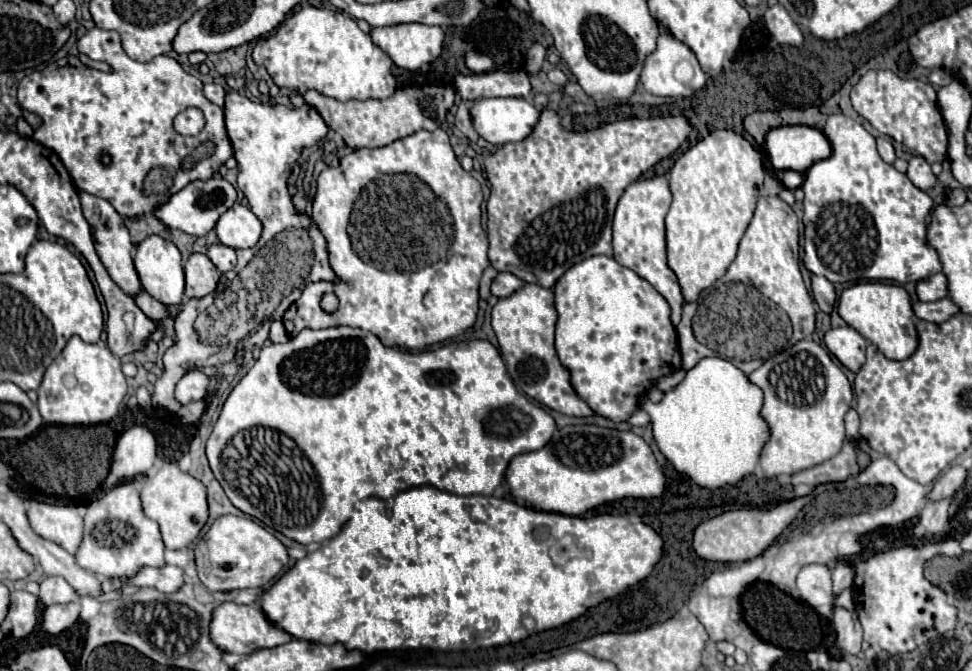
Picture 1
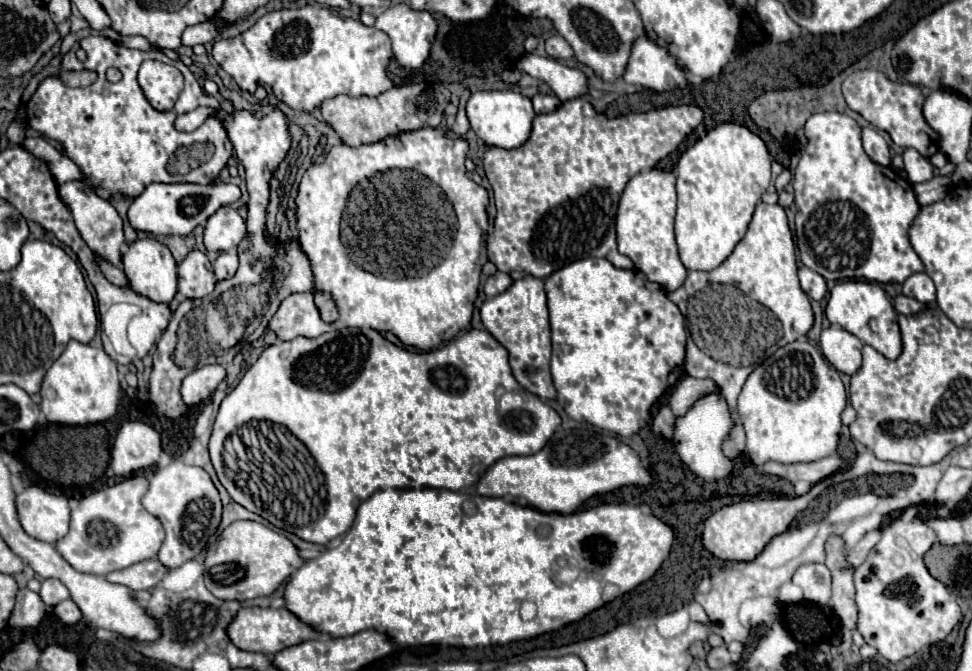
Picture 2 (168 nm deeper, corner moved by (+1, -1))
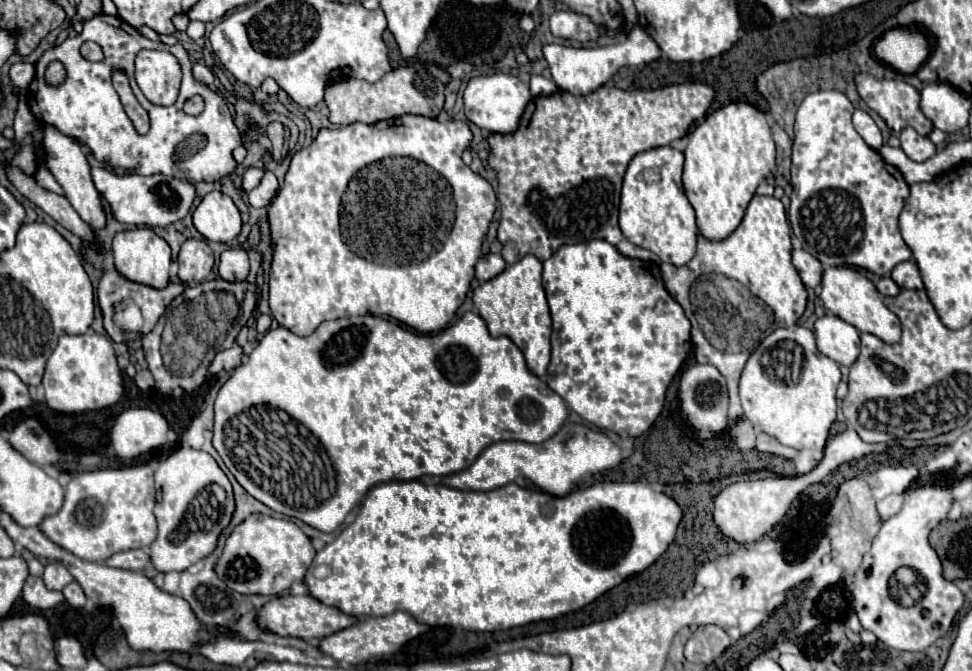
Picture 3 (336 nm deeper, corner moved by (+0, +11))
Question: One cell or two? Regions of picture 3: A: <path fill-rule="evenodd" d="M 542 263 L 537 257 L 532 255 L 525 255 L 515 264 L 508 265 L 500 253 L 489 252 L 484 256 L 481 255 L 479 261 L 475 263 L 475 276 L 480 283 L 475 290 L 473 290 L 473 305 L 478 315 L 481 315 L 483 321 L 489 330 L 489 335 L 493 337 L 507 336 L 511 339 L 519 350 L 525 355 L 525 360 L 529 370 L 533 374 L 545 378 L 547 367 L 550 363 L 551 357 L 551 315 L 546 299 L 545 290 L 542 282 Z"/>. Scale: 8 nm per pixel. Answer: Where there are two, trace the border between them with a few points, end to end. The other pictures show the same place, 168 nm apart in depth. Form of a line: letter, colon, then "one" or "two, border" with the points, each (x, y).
A: two, border (507, 264), (499, 273), (480, 283)

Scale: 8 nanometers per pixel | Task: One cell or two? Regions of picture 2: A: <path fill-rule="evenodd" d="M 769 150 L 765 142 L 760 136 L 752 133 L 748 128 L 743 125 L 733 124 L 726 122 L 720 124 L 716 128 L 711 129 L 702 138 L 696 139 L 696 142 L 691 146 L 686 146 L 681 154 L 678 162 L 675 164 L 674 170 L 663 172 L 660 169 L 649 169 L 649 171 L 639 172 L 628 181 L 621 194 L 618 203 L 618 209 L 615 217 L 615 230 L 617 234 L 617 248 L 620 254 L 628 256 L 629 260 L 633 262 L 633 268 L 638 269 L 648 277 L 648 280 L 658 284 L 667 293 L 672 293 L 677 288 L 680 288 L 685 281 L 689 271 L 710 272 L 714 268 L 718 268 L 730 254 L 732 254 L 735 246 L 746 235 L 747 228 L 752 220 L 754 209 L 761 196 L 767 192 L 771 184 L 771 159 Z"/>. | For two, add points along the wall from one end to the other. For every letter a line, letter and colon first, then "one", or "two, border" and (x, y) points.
A: two, border (674, 170), (676, 210), (673, 221), (673, 233), (679, 260), (687, 272)

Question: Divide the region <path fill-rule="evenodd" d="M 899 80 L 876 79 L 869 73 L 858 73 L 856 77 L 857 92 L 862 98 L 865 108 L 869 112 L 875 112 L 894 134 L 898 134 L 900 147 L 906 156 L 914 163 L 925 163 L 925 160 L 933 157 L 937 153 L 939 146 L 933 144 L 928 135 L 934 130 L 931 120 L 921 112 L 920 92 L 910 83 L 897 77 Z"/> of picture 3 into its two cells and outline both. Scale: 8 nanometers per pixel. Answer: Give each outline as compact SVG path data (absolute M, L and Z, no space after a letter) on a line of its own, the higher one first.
M858 73L856 77L857 92L862 98L865 108L869 112L875 112L894 134L899 134L905 127L913 128L921 136L928 136L934 130L931 120L921 112L920 92L910 83L897 77L899 80L876 79L869 73Z
M905 127L898 134L900 147L914 163L925 163L925 160L937 153L939 146L933 144L928 136L921 136L913 128Z

